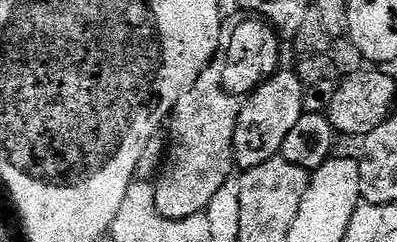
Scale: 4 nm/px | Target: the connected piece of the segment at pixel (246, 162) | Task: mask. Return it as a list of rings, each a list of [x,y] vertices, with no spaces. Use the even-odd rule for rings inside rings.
[[[277,70],[276,74],[265,78],[264,82],[244,99],[239,108],[240,116],[234,133],[235,166],[240,169],[257,167],[277,158],[282,149],[282,141],[290,134],[290,129],[298,125],[303,117],[303,97],[306,83],[295,70]]]

